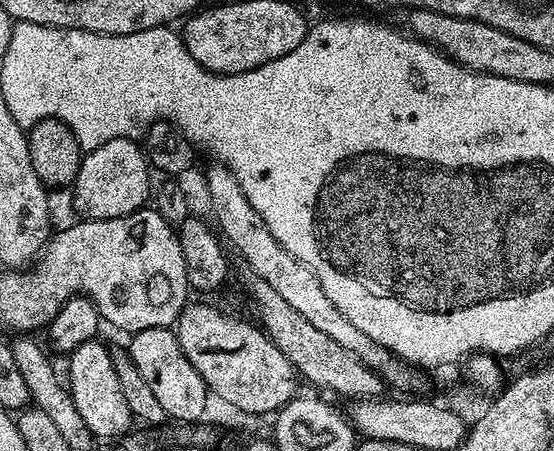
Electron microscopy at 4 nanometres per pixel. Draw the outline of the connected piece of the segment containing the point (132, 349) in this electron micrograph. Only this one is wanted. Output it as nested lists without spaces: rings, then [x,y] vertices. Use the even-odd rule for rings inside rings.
[[[162,326],[161,328],[145,328],[130,335],[129,353],[133,364],[137,364],[137,372],[149,384],[149,389],[157,396],[158,403],[164,408],[168,419],[179,424],[195,424],[207,410],[209,391],[205,380],[189,364],[185,352],[181,352],[181,344],[177,340],[174,329]]]

